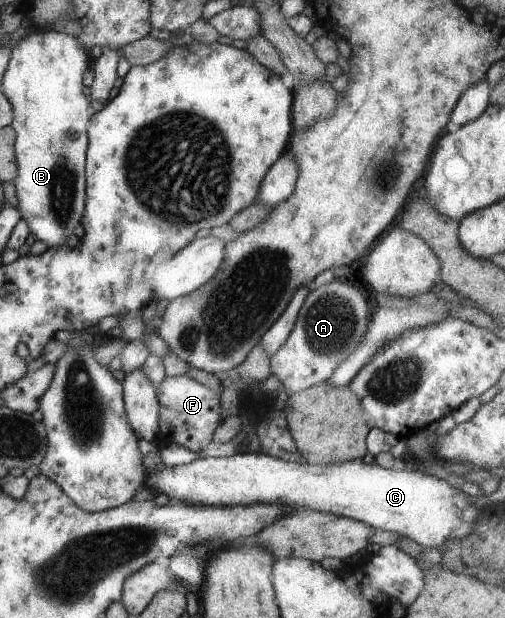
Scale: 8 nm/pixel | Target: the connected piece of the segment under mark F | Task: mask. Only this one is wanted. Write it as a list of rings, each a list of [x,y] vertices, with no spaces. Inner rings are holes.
[[[187,373],[166,377],[156,390],[160,407],[158,443],[201,452],[201,448],[211,442],[217,426],[222,422],[220,394],[215,394],[211,388],[193,380]]]

